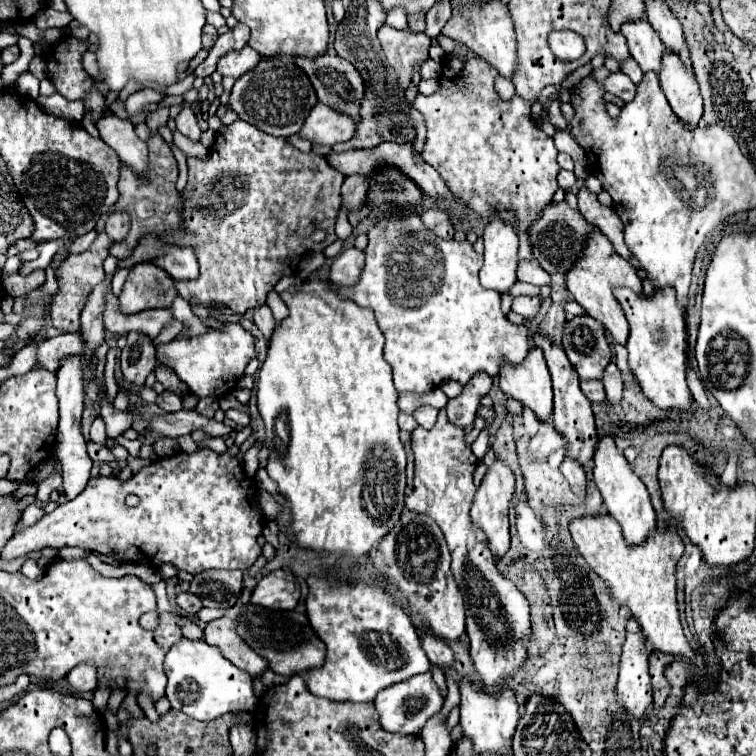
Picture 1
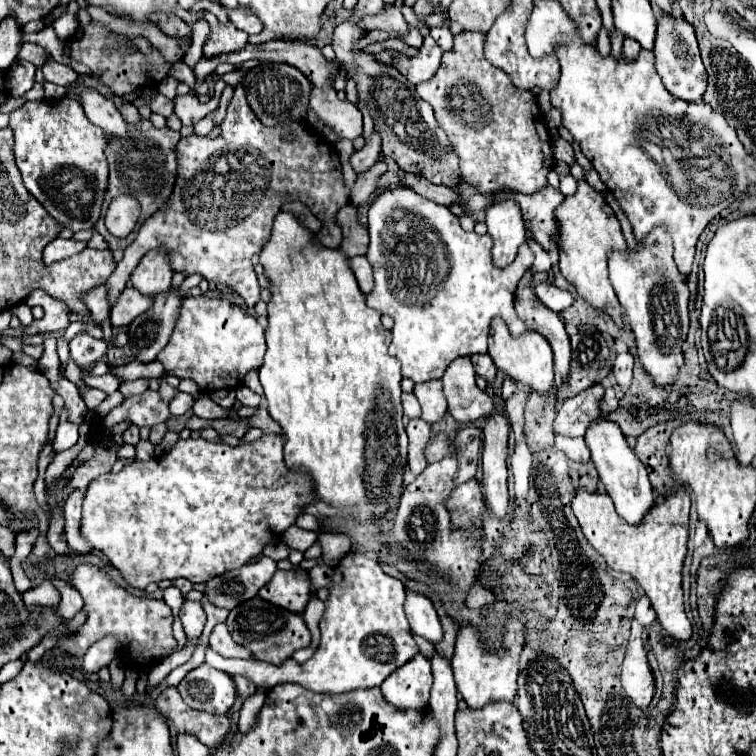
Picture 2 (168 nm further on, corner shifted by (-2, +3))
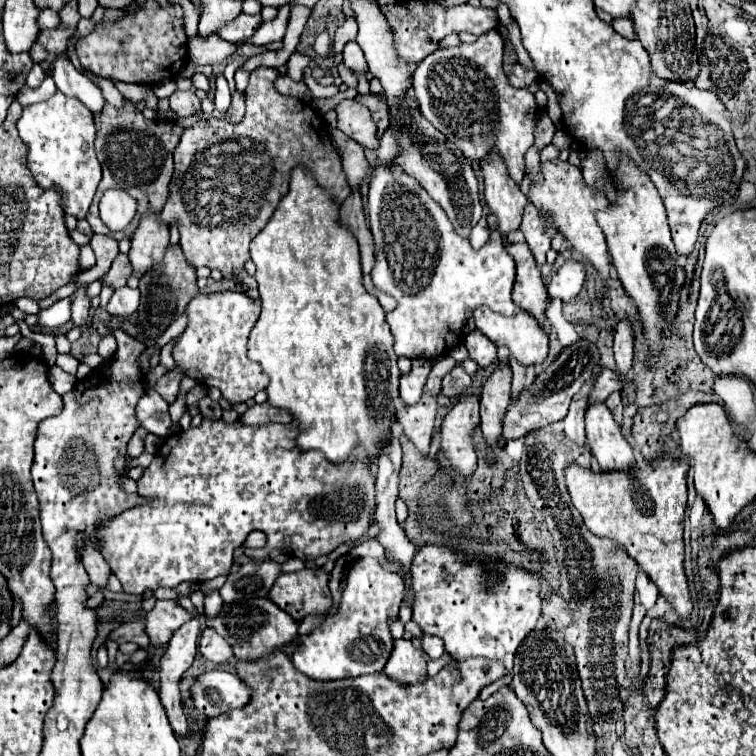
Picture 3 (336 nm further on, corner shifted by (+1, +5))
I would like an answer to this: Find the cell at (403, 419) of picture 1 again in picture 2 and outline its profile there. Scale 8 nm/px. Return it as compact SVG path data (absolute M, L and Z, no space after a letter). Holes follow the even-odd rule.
M404 393L402 395L402 407L404 407L404 415L408 419L420 417L420 403L418 403L418 399L416 399L414 393Z

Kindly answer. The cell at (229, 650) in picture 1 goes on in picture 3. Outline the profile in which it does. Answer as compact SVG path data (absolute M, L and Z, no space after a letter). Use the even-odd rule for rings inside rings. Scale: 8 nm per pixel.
M207 627L201 633L199 639L199 653L213 663L227 663L233 659L233 649L231 645L227 645L227 641L223 637L219 637L219 633L215 633L215 629Z

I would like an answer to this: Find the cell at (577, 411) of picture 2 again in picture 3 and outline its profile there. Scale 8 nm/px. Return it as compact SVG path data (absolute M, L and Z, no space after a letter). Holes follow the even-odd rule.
M603 369L595 377L595 383L593 383L593 389L591 389L589 397L587 397L587 403L589 405L603 403L613 391L619 391L619 389L621 389L619 375L615 375L615 371L611 371L611 369Z

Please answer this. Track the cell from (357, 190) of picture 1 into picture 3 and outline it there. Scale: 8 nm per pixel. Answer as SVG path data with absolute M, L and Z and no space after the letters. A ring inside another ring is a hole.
M357 95L355 99L359 103L363 103L363 105L367 105L367 109L371 111L371 117L373 117L373 121L377 125L377 137L381 139L381 135L389 127L389 113L387 113L389 109L387 109L387 105L383 101L379 101L375 95Z

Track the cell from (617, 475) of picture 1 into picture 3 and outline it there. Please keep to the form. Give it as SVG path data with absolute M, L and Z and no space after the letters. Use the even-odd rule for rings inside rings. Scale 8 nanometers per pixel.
M605 403L589 405L585 413L587 445L599 463L599 471L631 471L635 469L633 447L621 435L621 427L613 421Z

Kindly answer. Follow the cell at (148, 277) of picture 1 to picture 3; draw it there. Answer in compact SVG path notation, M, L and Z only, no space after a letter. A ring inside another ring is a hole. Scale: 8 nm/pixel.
M145 215L131 237L129 261L133 265L133 271L137 275L143 275L147 269L159 265L159 261L163 261L163 253L167 253L167 247L169 227L165 223L159 223L159 215Z

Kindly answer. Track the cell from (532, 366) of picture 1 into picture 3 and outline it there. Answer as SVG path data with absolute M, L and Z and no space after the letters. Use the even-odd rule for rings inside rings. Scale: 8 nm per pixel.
M477 307L473 311L473 319L475 319L475 327L481 333L485 333L485 337L489 337L489 341L493 345L507 347L511 351L511 357L517 359L523 367L533 367L547 359L547 351L549 351L547 333L543 329L539 329L539 323L529 313L517 311L513 317L505 317L505 315L499 315L487 307Z

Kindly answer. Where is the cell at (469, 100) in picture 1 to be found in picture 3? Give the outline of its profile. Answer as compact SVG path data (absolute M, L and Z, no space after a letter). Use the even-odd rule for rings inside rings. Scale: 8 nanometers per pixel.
M493 29L475 43L459 43L457 47L437 49L429 57L425 57L413 73L413 91L419 101L421 113L437 127L449 141L453 141L463 155L473 163L483 163L491 151L497 151L505 161L509 177L515 183L521 183L525 177L525 153L535 143L535 123L537 123L537 105L535 97L529 89L515 89L507 83L507 75L503 71L503 39Z

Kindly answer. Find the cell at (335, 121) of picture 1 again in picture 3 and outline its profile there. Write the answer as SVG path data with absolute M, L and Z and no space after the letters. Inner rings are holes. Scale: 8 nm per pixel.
M343 99L335 107L335 111L337 111L337 129L341 129L347 137L369 149L379 147L379 141L375 137L377 127L365 105L357 103L355 99Z

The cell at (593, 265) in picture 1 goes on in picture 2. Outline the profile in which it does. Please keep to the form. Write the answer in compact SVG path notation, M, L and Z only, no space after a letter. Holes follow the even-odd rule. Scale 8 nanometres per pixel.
M584 179L578 181L578 189L572 197L566 197L560 207L554 211L558 233L560 233L560 271L562 275L576 285L578 293L596 309L608 313L616 325L624 327L622 307L608 279L608 251L626 249L626 241L622 237L620 223L614 211L606 205L604 197L596 193Z

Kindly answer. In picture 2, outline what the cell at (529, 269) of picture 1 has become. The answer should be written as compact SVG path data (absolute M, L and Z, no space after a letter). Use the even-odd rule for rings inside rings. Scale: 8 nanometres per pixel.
M535 240L528 241L529 247L534 252L534 261L530 268L532 273L535 272L548 272L551 267L552 263L547 251L542 251L542 247Z

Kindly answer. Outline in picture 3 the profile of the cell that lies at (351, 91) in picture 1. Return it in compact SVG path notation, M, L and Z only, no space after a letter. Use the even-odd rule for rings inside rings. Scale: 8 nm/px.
M197 35L189 41L189 61L195 65L215 65L227 61L233 53L237 53L239 47L241 43L223 41L219 35L207 39Z

